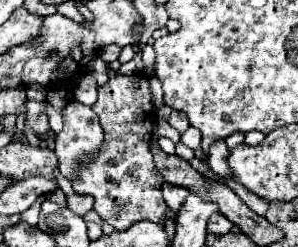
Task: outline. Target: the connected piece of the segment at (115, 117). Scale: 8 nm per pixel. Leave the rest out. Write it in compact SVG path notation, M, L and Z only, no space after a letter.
M115 74L107 84L99 86L99 98L93 104L95 114L99 116L99 122L105 130L105 142L99 148L99 158L89 164L87 170L79 172L77 180L73 182L73 188L77 194L91 194L95 198L93 210L115 230L127 230L137 220L151 220L163 224L165 216L175 218L175 214L167 208L161 196L161 184L163 178L157 174L153 166L153 154L151 154L151 134L153 134L153 120L155 108L151 104L151 92L149 92L149 78L145 74Z

